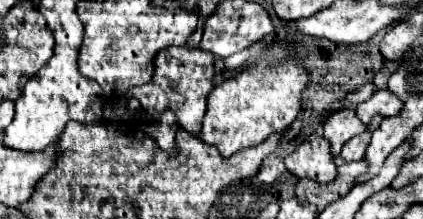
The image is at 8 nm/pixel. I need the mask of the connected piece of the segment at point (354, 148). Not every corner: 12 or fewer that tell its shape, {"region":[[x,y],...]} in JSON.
{"region":[[364,131],[334,159],[336,165],[362,161],[370,131]]}

